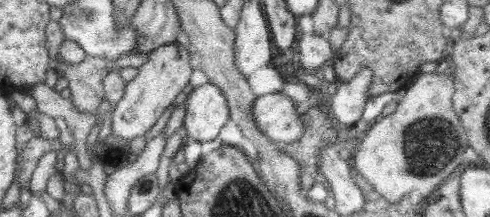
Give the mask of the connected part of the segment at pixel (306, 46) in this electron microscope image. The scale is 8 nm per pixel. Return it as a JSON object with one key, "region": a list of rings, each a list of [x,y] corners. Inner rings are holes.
{"region":[[[299,33],[300,63],[309,71],[320,73],[320,66],[334,57],[330,42],[317,33]]]}

